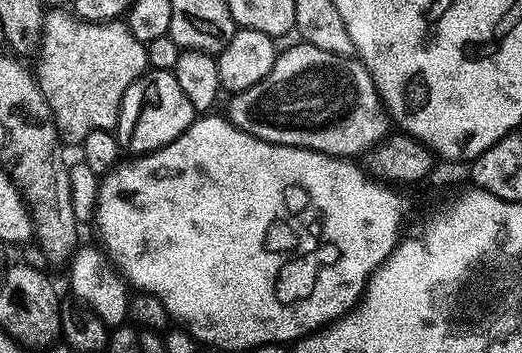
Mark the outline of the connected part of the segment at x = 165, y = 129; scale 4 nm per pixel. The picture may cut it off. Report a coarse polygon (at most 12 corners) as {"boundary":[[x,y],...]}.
{"boundary":[[147,70],[122,98],[131,156],[176,141],[196,112],[173,71]]}

